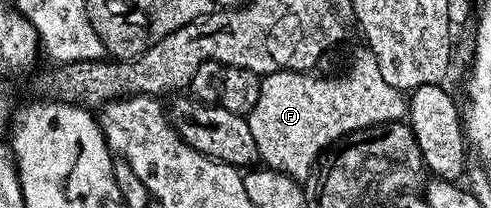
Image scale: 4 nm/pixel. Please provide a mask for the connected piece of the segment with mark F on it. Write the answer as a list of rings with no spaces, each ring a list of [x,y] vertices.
[[[362,45],[358,51],[358,59],[354,60],[350,69],[338,77],[316,77],[317,74],[306,72],[274,72],[265,74],[261,80],[260,96],[250,114],[247,115],[248,126],[258,145],[261,162],[279,172],[293,177],[297,181],[307,180],[319,157],[330,146],[330,143],[351,133],[367,127],[381,126],[385,122],[403,120],[407,116],[407,96],[399,89],[392,88],[382,78],[378,61],[372,49]]]

